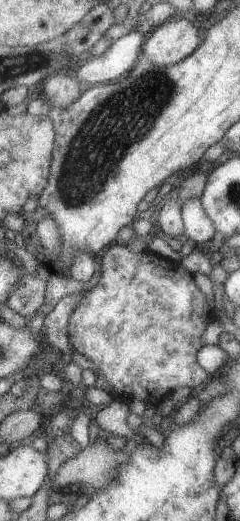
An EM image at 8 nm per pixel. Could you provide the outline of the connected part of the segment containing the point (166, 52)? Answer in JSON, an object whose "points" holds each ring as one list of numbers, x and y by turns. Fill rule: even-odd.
{"points":[[182,17,158,26,146,39,143,57,155,65,175,65,202,42,197,27]]}

